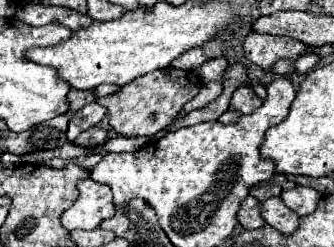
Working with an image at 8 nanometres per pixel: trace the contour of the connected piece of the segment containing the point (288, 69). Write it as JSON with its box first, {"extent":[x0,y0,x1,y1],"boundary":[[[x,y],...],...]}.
{"extent":[271,60,295,76],"boundary":[[[277,60],[271,68],[271,74],[277,74],[277,76],[287,76],[295,70],[295,62],[293,60]]]}

